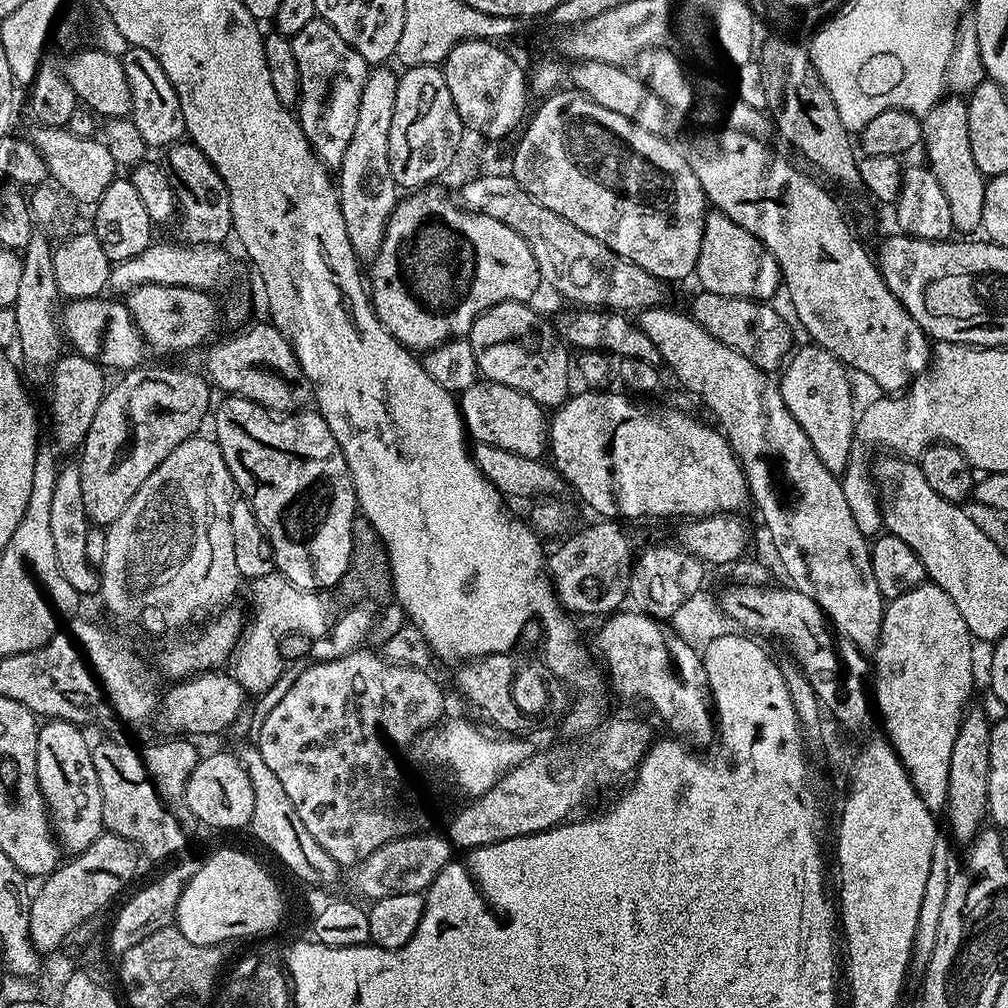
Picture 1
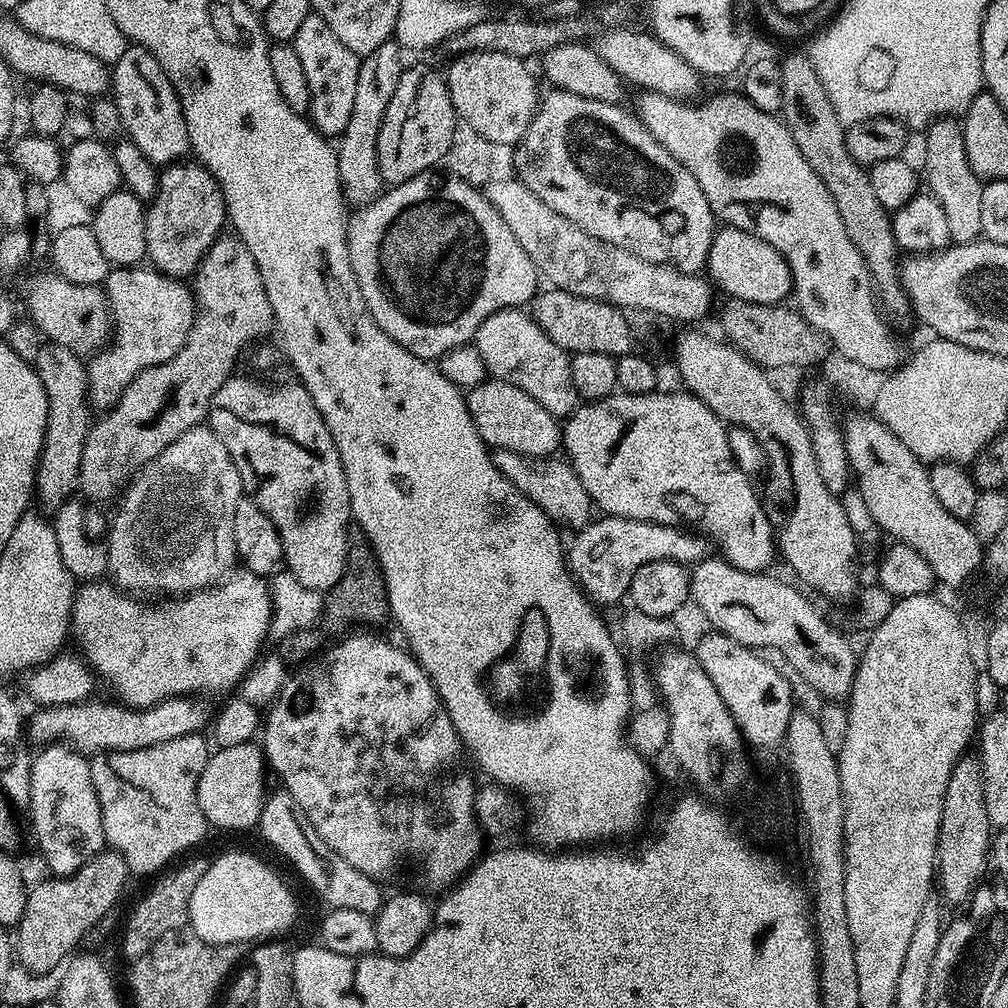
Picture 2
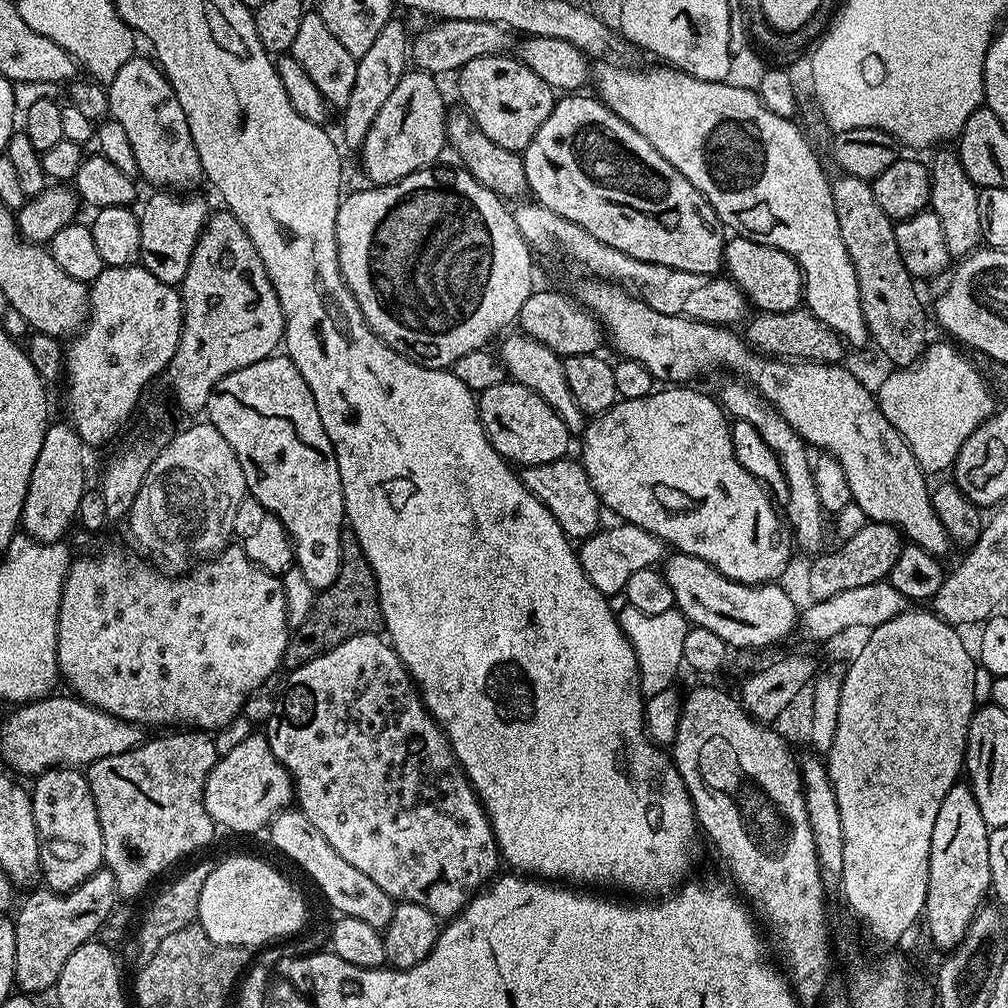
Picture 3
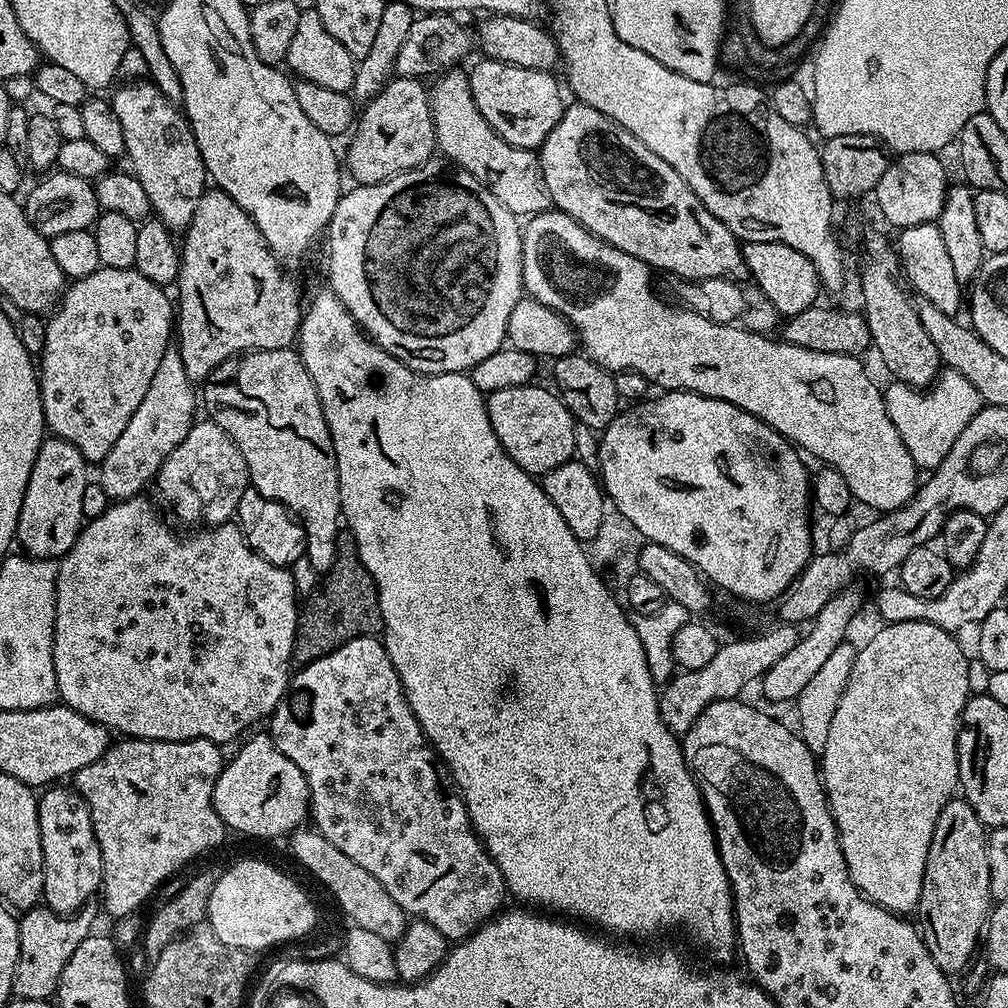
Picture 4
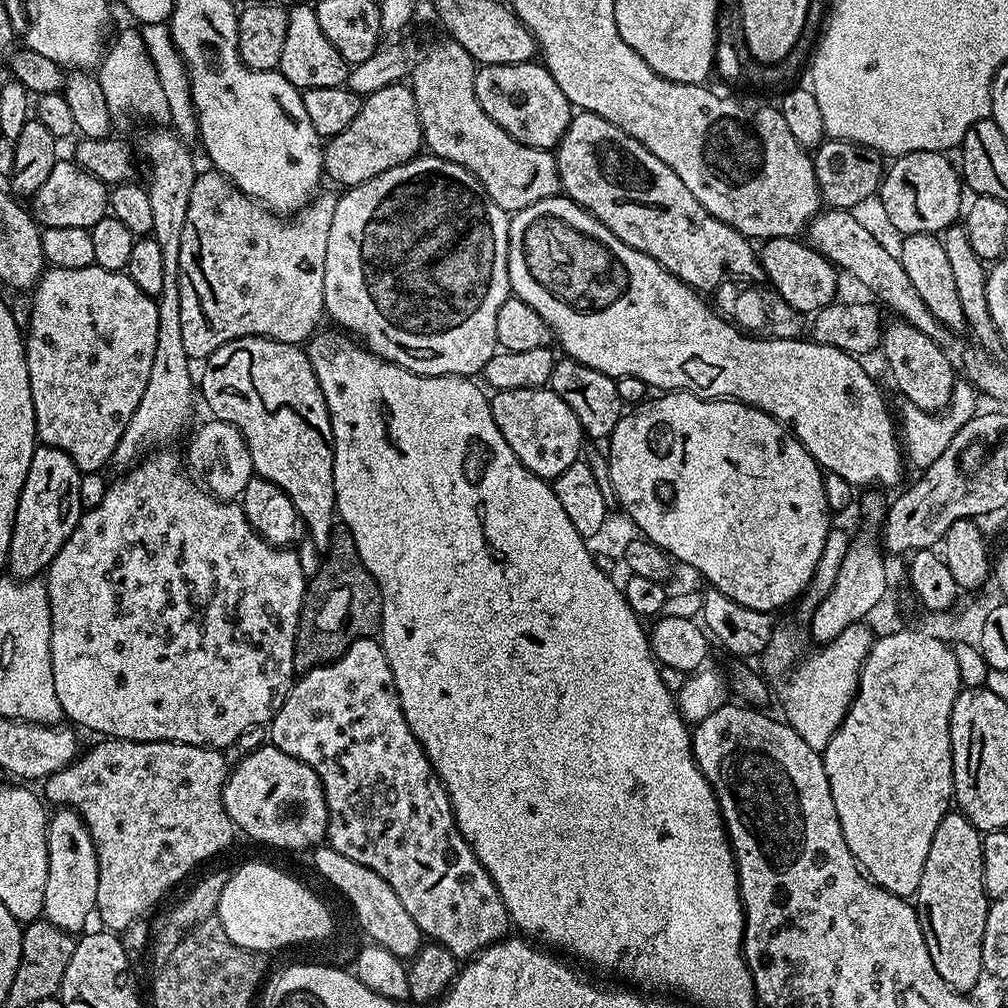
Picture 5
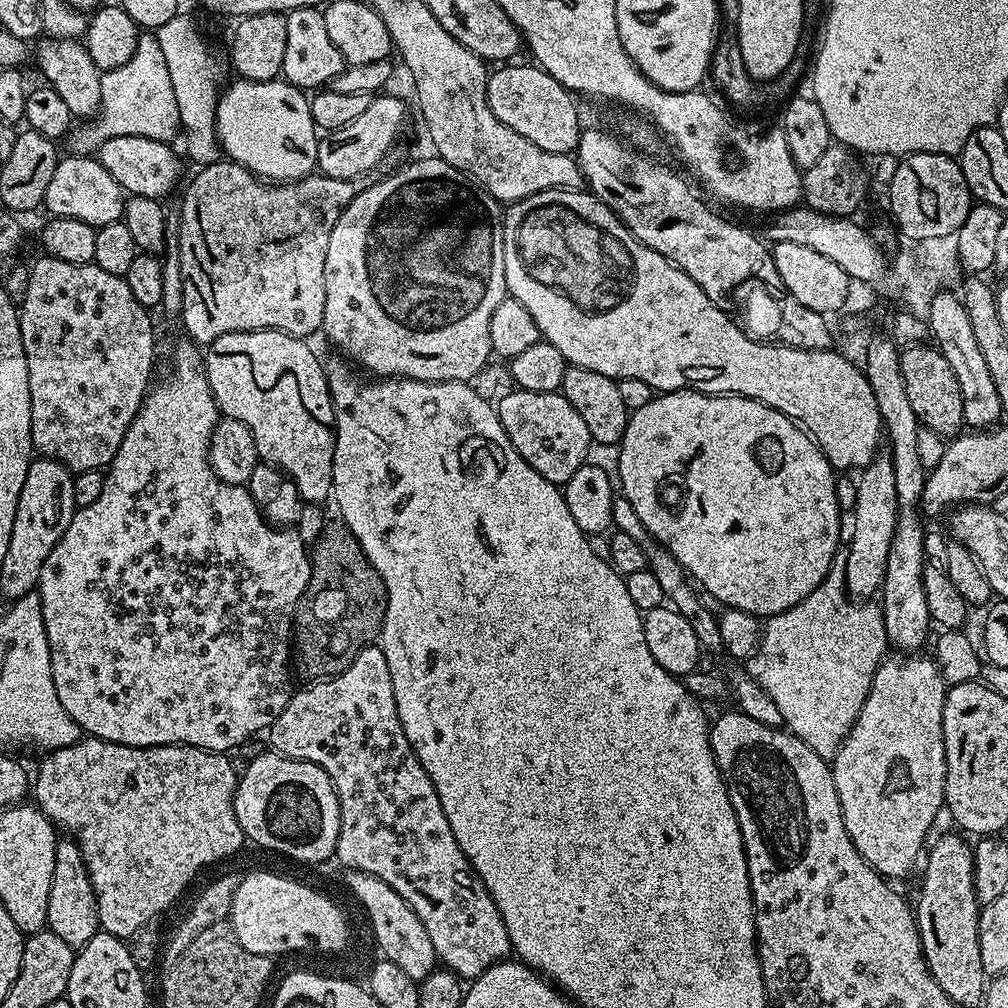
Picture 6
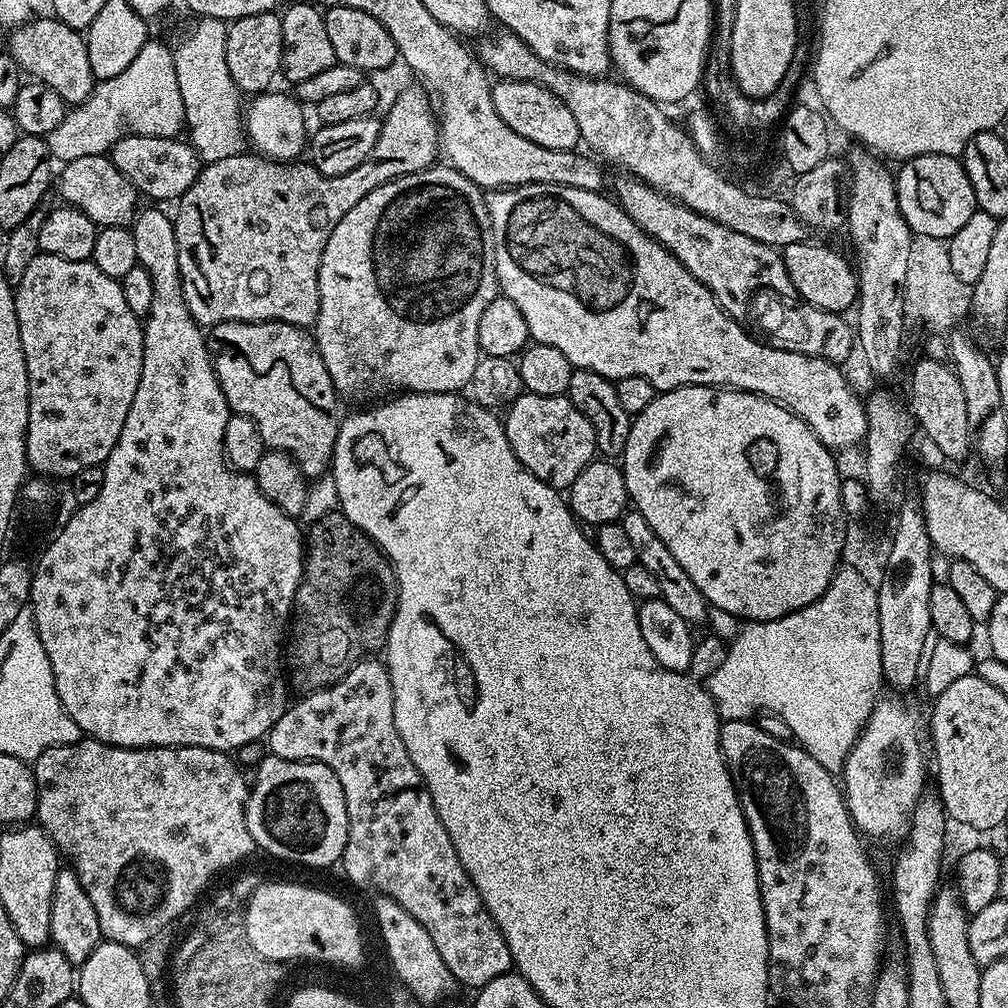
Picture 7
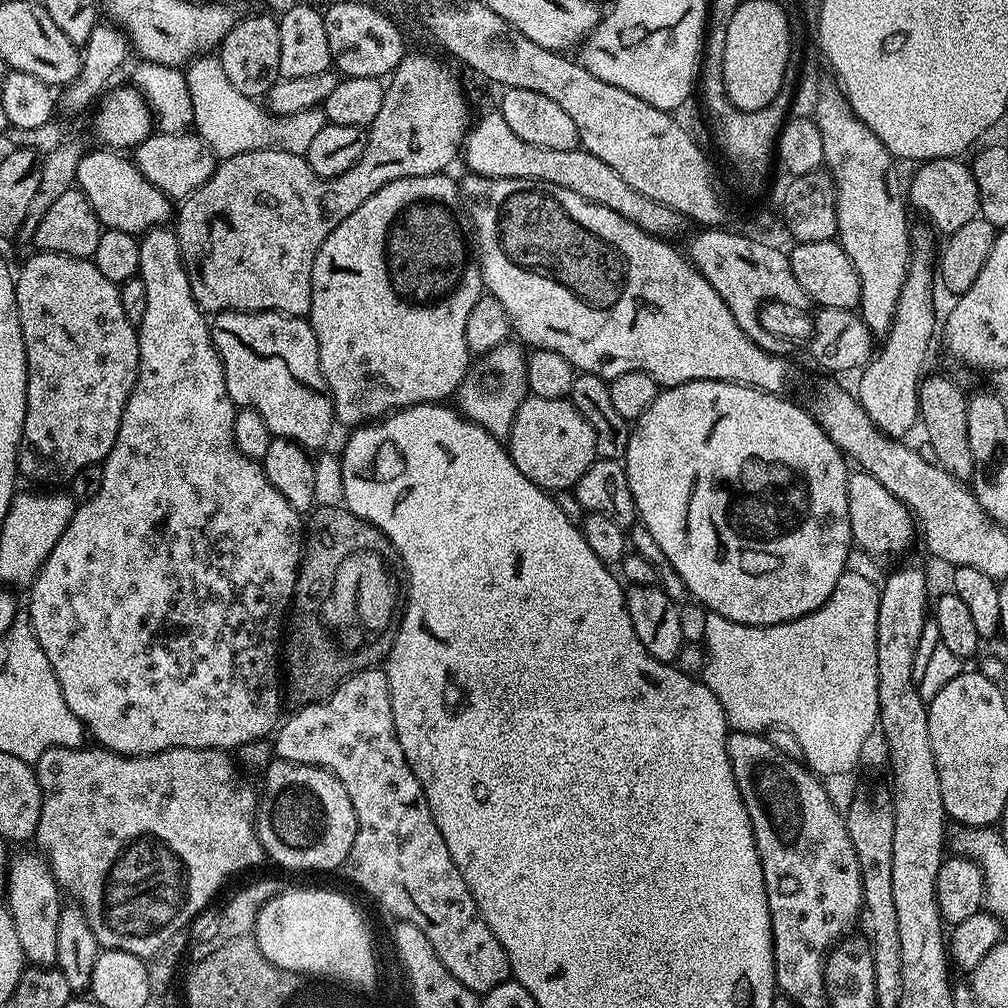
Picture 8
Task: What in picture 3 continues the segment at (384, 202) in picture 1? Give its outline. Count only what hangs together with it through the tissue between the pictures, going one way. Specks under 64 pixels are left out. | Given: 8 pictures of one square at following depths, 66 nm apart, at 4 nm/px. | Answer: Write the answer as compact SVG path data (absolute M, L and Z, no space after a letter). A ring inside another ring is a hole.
M393 18L382 26L382 34L370 45L370 50L362 54L356 61L354 70L354 90L350 90L350 102L342 110L344 116L340 120L340 132L344 135L345 149L359 150L366 142L366 134L370 134L370 126L374 118L378 118L378 110L390 98L394 86L404 77L410 68L410 32L399 18Z

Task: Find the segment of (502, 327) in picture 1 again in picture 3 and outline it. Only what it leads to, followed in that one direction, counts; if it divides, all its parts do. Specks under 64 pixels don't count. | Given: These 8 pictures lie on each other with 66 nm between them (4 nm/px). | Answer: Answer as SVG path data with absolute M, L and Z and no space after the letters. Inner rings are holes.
M514 332L508 338L501 339L500 362L507 375L518 384L525 385L528 389L538 393L547 404L559 414L566 422L568 433L571 437L580 438L584 435L587 417L574 402L573 392L566 382L563 359L558 357L552 350L542 346L536 339L531 339L521 332Z

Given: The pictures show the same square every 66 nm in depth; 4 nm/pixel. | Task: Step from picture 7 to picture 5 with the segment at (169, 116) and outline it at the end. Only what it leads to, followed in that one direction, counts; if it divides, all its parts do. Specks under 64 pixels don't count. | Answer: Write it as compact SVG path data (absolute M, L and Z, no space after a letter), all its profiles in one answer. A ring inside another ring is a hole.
M139 29L122 31L114 48L109 47L103 60L96 70L96 77L104 92L110 113L113 117L122 118L132 116L144 116L154 124L164 124L169 121L169 106L162 84L158 81L158 74L149 52L145 48L145 40Z

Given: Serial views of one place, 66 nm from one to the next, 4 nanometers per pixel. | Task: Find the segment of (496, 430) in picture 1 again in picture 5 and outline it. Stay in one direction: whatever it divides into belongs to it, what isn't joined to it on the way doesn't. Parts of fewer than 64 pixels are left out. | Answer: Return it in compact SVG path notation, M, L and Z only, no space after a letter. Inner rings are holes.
M551 387L502 390L490 400L494 422L506 438L506 446L518 454L522 466L526 466L543 480L555 481L571 464L581 459L586 444L584 428L578 422L574 410L562 402L562 398Z

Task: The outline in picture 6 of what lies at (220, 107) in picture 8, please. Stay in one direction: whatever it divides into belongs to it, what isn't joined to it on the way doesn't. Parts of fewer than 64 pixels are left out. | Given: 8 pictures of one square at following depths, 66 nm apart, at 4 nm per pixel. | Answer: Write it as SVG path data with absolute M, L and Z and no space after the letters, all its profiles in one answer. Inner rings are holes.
M184 14L170 18L165 25L155 29L154 33L162 46L171 85L174 86L184 148L196 166L214 164L222 152L216 139L216 101L222 91L220 64L216 61L215 54L208 49L203 34L196 29L195 22Z

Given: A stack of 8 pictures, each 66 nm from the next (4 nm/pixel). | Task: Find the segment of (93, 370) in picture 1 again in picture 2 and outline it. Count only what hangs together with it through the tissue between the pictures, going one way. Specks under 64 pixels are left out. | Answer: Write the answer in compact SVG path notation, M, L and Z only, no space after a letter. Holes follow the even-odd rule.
M44 342L37 350L34 367L40 375L48 399L44 449L40 451L40 460L36 463L34 492L37 501L40 500L46 508L45 511L55 512L77 491L79 485L82 450L86 446L90 427L88 370L81 357L66 350L66 346L58 346L51 342Z

